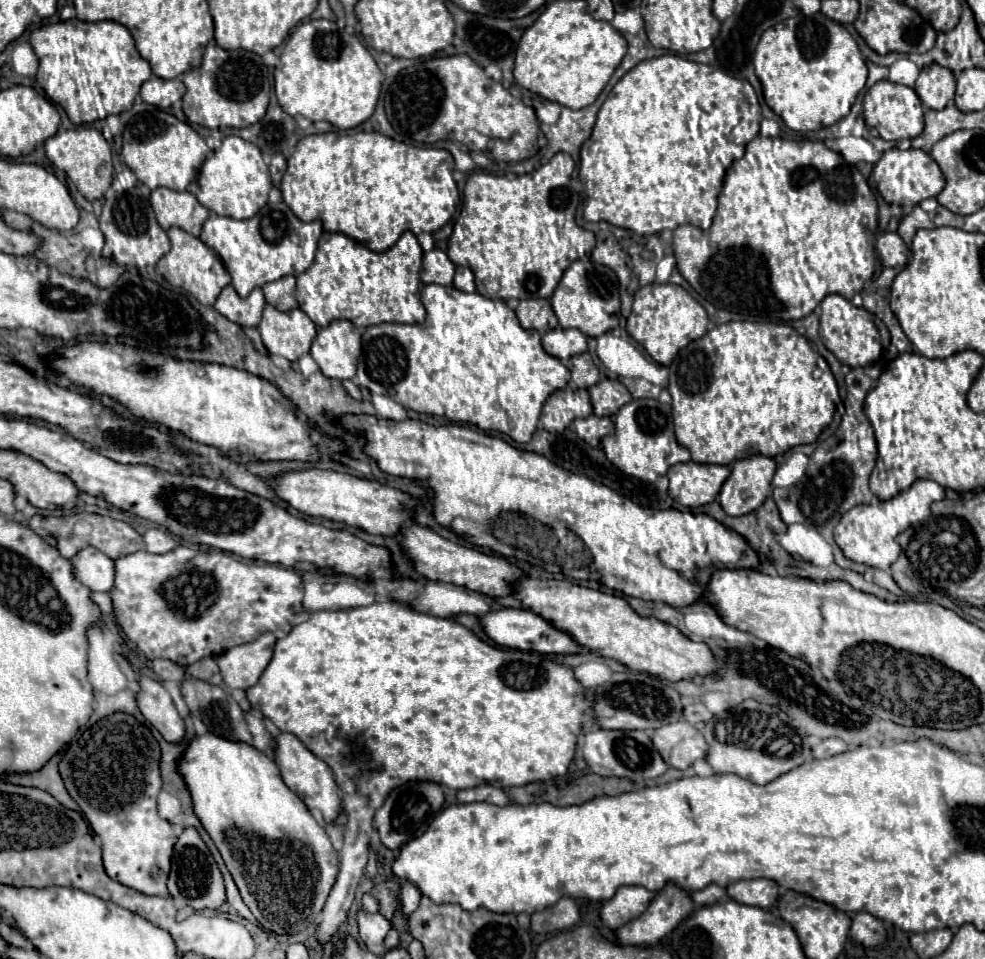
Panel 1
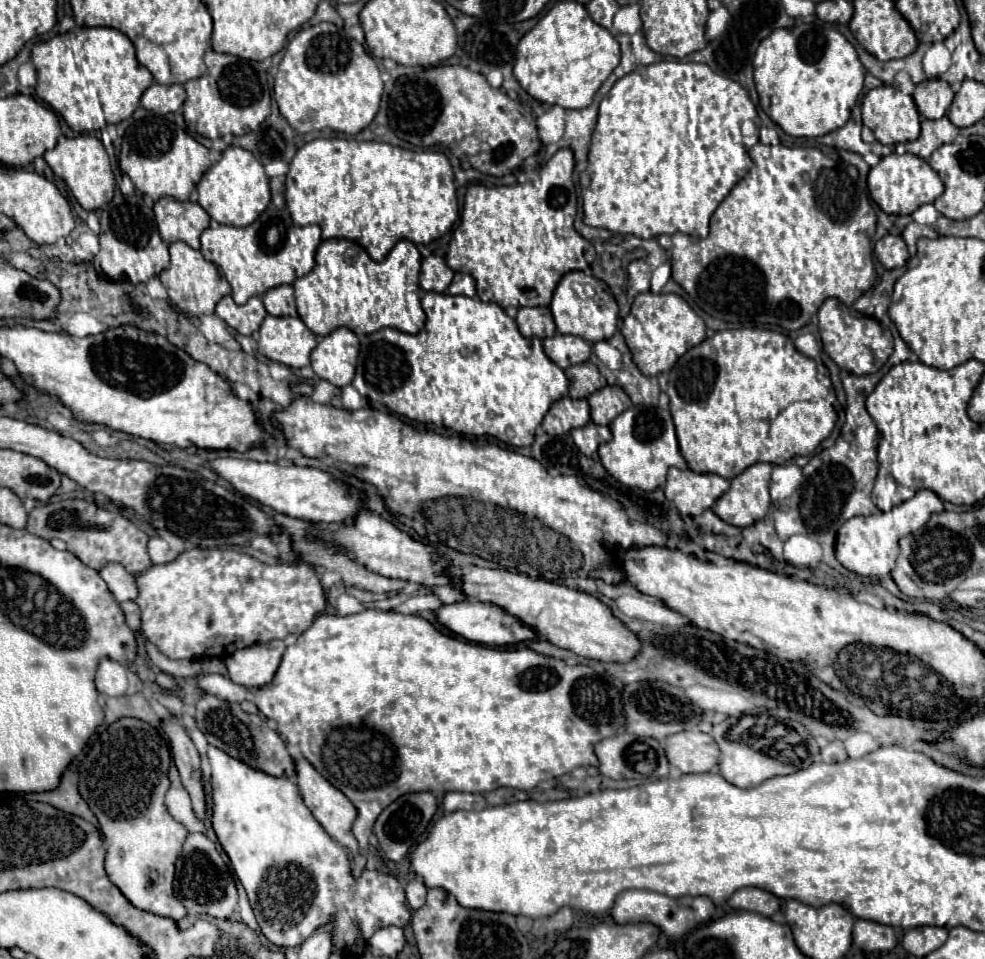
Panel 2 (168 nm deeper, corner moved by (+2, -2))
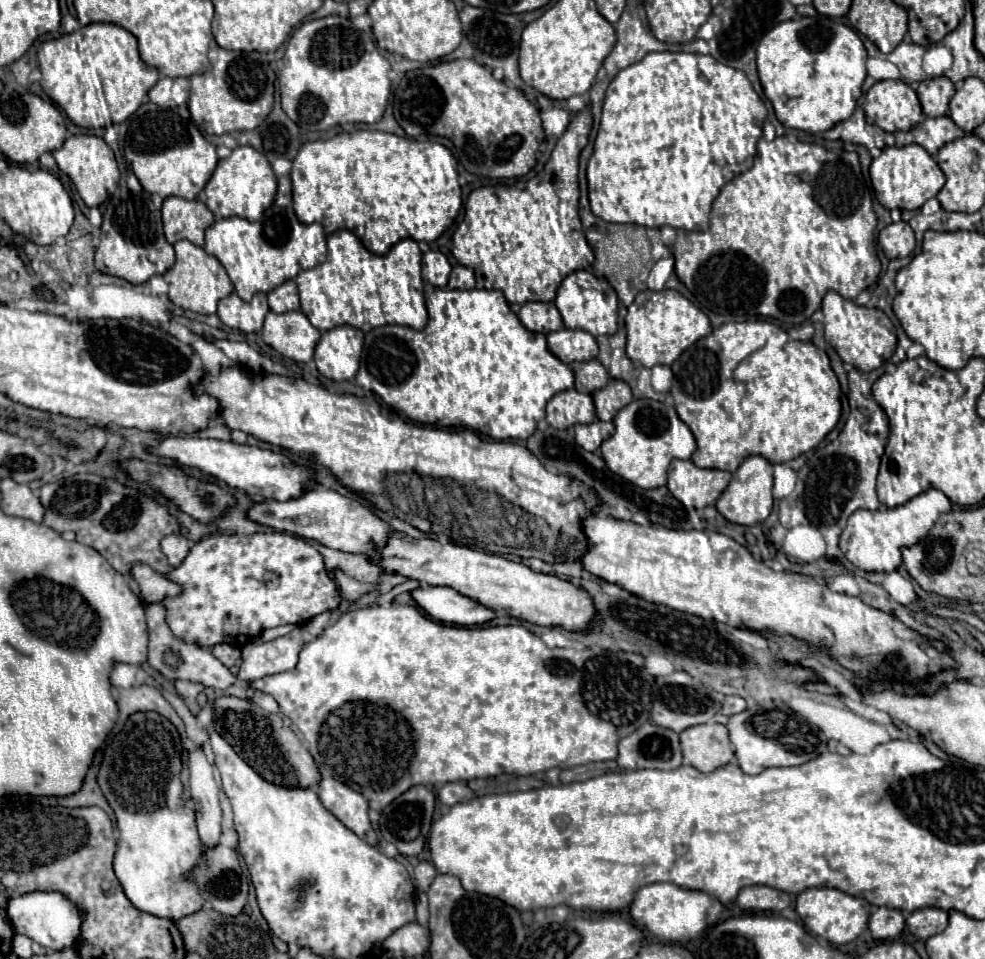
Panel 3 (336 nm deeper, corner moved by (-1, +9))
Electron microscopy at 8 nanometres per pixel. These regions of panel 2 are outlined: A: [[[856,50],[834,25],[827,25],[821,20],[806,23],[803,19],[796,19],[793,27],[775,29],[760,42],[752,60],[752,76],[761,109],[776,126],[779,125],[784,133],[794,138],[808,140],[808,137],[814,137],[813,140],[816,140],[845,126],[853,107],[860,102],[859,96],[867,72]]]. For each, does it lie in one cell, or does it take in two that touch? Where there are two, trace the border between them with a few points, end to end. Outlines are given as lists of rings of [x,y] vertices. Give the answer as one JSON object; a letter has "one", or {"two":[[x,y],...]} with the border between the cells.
{"A":"one"}

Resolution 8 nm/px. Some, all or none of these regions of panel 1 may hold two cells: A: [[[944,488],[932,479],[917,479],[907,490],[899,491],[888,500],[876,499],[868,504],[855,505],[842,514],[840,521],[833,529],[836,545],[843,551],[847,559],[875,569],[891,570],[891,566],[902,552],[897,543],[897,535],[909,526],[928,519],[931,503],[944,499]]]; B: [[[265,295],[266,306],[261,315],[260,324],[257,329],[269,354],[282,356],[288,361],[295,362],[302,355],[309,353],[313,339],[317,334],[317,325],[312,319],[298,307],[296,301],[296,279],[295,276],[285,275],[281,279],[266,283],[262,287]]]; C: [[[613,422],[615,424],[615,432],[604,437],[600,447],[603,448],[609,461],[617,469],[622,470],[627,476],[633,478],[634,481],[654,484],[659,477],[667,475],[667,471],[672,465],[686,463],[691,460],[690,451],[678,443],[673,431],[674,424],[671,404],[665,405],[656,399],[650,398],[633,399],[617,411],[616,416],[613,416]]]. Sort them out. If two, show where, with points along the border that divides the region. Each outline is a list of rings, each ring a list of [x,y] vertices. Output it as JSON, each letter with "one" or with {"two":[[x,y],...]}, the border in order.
{"A":"one","B":{"two":[[267,304],[269,303],[279,310],[289,310],[297,307]]},"C":"one"}

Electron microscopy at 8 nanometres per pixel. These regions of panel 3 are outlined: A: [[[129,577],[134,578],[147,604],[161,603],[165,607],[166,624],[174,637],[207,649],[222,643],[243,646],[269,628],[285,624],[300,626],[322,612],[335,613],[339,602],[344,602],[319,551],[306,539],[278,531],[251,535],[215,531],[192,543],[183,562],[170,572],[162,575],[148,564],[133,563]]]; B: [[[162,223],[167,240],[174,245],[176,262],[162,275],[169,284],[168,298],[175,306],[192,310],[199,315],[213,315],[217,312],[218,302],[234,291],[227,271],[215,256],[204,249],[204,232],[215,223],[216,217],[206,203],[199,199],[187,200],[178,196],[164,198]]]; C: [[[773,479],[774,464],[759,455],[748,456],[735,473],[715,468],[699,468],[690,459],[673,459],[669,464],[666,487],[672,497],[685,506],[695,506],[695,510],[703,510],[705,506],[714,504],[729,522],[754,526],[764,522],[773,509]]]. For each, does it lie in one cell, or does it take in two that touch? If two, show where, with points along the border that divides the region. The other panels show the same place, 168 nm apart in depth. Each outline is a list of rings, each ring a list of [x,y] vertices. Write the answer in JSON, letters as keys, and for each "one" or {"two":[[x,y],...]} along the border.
{"A":{"two":[[164,576],[174,581],[180,588],[180,592],[165,596],[159,602]]},"B":{"two":[[173,244],[178,239],[184,238],[203,247]]},"C":{"two":[[732,473],[727,485],[714,504]]}}

